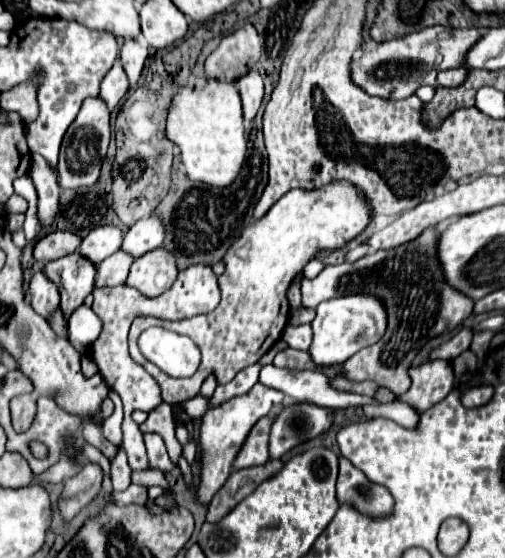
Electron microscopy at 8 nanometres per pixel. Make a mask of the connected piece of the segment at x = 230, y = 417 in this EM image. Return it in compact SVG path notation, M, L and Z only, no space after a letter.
M256 382L250 392L242 396L234 396L210 410L206 410L204 420L202 420L202 488L198 492L200 502L210 502L210 498L226 484L230 472L232 472L232 462L236 460L238 452L242 450L242 444L246 442L250 430L254 424L268 416L270 412L278 410L284 402L284 394L266 388L264 384Z

